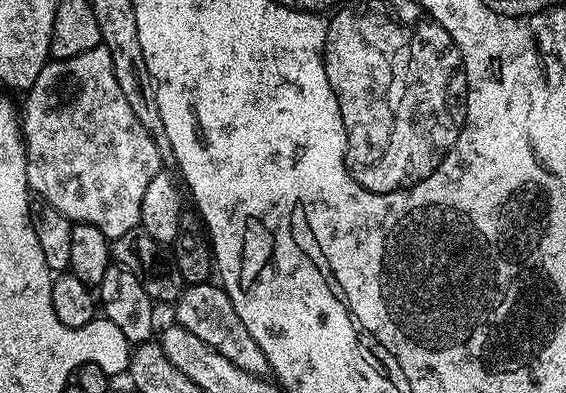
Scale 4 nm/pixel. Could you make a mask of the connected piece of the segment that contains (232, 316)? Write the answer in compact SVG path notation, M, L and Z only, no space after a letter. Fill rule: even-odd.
M219 284L187 286L179 299L174 302L174 309L176 309L175 324L183 327L190 335L196 335L202 343L230 359L230 363L234 363L242 371L253 375L264 375L269 372L266 355L260 350L250 331L246 331L242 319L238 319L238 311L234 311L228 294Z

